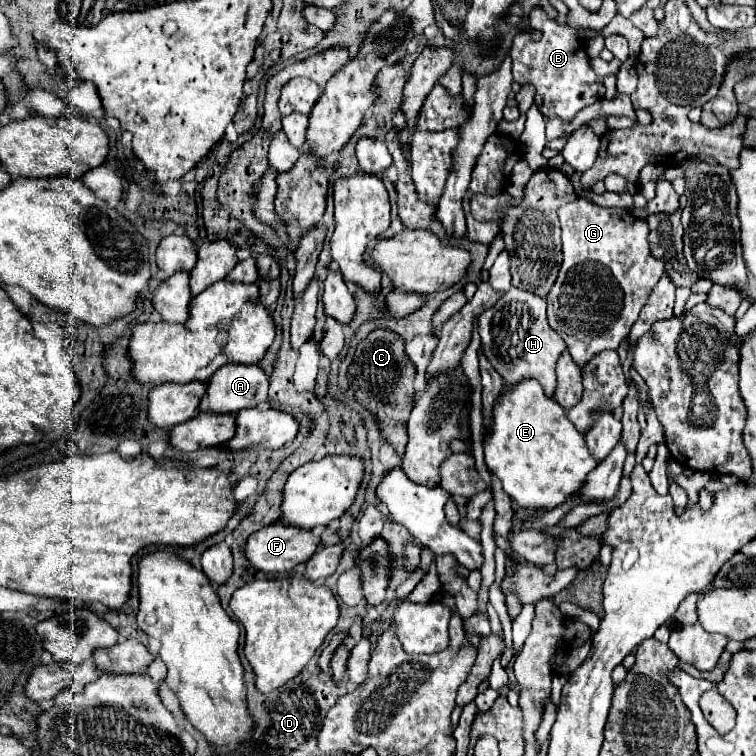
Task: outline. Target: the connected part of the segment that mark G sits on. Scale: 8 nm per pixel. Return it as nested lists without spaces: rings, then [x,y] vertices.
[[[579,196],[575,202],[559,208],[559,220],[563,261],[557,282],[547,294],[547,316],[549,326],[565,340],[573,362],[583,368],[591,360],[591,350],[609,350],[619,346],[619,342],[627,336],[623,330],[631,330],[631,326],[637,322],[653,286],[663,276],[663,262],[651,256],[647,242],[647,222],[637,220],[629,210],[603,208],[585,196]]]

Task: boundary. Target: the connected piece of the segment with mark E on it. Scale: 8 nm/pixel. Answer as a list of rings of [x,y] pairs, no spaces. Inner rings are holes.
[[[523,380],[513,388],[505,388],[501,402],[493,410],[493,430],[485,440],[485,462],[487,468],[501,480],[503,490],[521,508],[531,508],[537,512],[555,510],[569,498],[579,496],[587,474],[597,466],[595,458],[589,454],[583,434],[579,434],[567,420],[565,410],[553,398],[545,396],[543,386],[537,380]]]

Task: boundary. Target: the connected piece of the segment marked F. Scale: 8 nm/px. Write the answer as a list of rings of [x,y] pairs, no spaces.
[[[275,522],[275,524],[265,526],[263,530],[249,536],[247,558],[255,568],[259,568],[263,572],[281,574],[281,572],[295,570],[295,566],[299,566],[299,564],[305,564],[315,554],[319,544],[321,544],[319,532],[299,530],[297,526],[291,526],[291,524],[285,524],[285,522]]]

